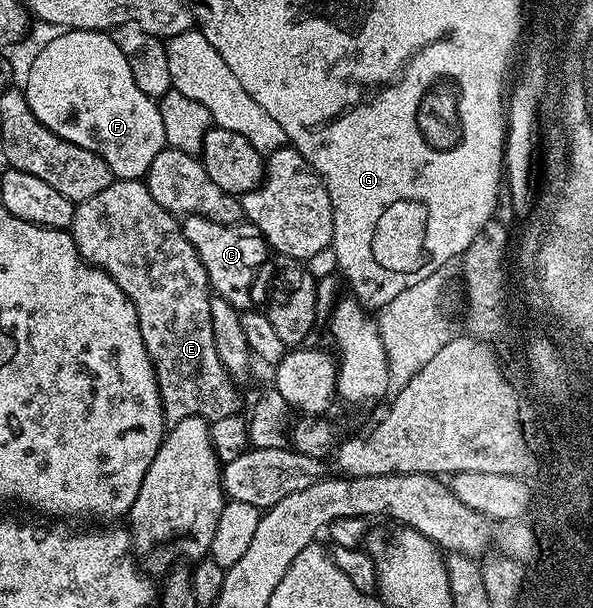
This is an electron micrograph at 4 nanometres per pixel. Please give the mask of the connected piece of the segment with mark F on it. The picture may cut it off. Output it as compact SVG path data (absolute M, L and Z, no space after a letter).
M70 29L57 33L60 34L57 37L50 38L37 51L36 58L33 59L32 66L28 69L28 78L25 79L24 85L22 84L22 92L30 111L34 111L37 119L46 127L50 127L50 131L54 131L62 139L66 139L78 147L86 147L86 151L94 151L94 155L101 157L106 163L106 167L110 167L115 180L139 181L147 178L150 163L154 163L154 155L158 155L166 147L166 127L162 127L162 111L157 98L146 95L146 91L142 91L142 87L138 87L138 83L134 79L134 71L130 71L130 63L126 59L126 55L122 55L119 40L111 32L98 29Z

